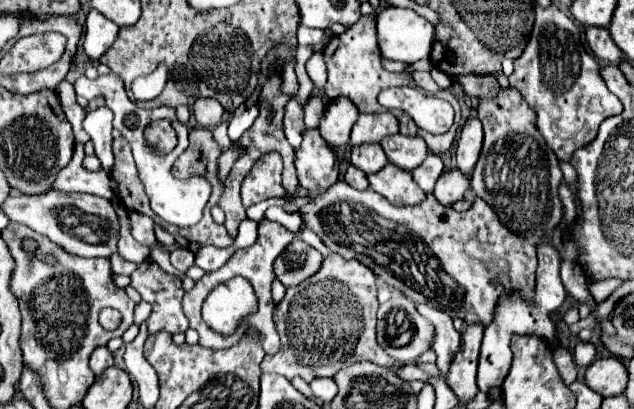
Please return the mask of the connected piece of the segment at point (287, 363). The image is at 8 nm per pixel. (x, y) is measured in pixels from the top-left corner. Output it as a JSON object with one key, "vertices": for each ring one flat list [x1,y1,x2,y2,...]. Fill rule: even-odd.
{"vertices":[[331,253,323,259,321,269,295,287,291,293,285,293,283,301,275,307,273,319,277,333,281,337,281,349,275,355,265,355,261,363,263,373,279,373,287,379,301,377,307,383,315,377,333,377,341,367,357,361,373,361,383,367,395,367,399,361,391,359,375,341,375,313,377,313,377,285,375,273,359,263,357,259,343,259,337,253]]}

